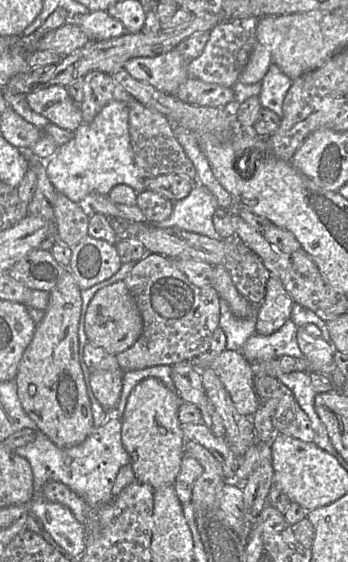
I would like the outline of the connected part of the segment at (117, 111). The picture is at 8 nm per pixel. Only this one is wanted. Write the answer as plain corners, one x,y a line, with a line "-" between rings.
112,101
91,123
82,123
74,131
72,139
46,161
46,173
57,192
79,204
84,204
92,194
108,195
117,185
128,185
137,193
146,190
146,178
134,163
128,106
121,101

